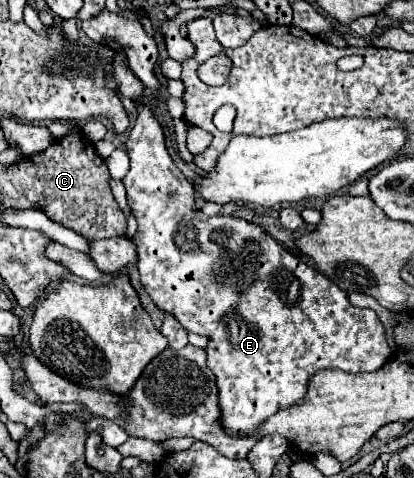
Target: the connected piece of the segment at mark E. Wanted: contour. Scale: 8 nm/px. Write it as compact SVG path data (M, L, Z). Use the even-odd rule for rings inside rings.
M104 40L102 46L114 54L114 82L116 92L122 98L130 98L138 106L136 124L126 140L126 152L130 156L130 172L124 176L128 192L128 204L138 220L138 232L134 242L138 246L138 270L142 284L154 304L178 318L178 322L200 336L208 338L206 354L208 368L216 376L220 420L226 436L246 438L252 436L270 416L282 408L300 404L306 398L306 384L314 372L326 368L338 368L342 372L374 372L388 358L392 350L386 340L386 328L374 310L354 308L348 294L342 292L330 278L322 276L316 268L292 256L282 244L278 244L262 226L236 216L206 216L192 206L194 184L178 170L168 154L164 128L156 120L150 106L144 104L144 84L126 66L126 48ZM230 268L230 272L222 272Z

